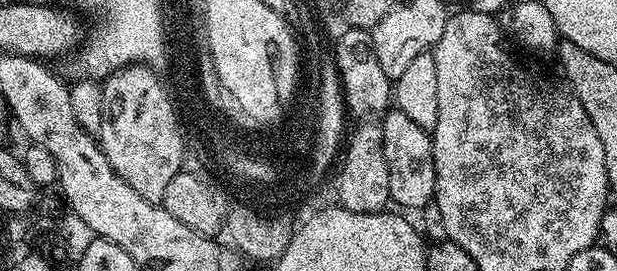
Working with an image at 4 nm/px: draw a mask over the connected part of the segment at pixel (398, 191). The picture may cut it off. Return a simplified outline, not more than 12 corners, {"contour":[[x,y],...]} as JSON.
{"contour":[[393,107],[380,122],[390,198],[434,200],[430,130]]}

